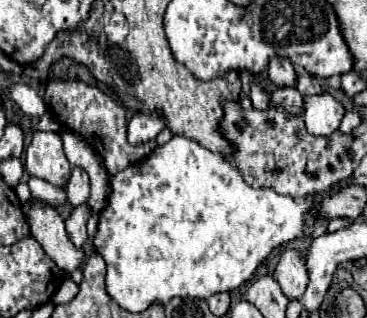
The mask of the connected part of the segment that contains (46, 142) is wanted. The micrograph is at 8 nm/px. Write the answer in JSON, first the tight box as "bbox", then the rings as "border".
{"bbox":[24,131,72,187],"border":[[[36,131],[26,147],[24,167],[30,175],[48,181],[54,187],[66,187],[72,167],[64,155],[62,139],[58,133]]]}

